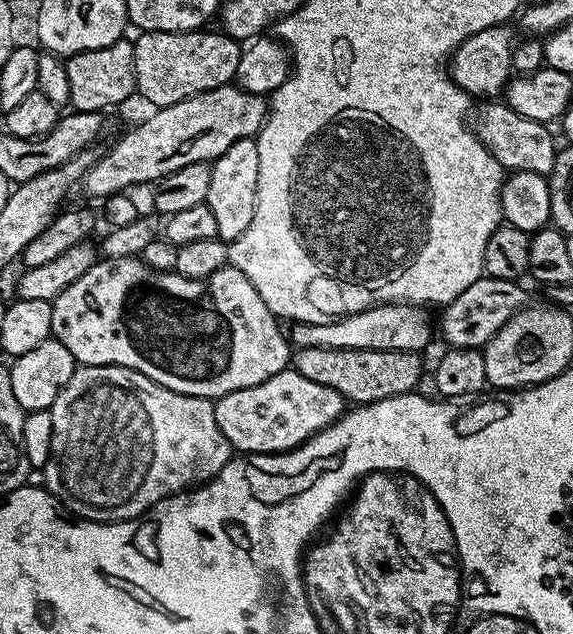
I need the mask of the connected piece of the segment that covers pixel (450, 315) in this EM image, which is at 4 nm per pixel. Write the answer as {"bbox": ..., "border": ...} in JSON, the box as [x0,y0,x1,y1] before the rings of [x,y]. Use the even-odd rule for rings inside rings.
{"bbox":[437,277,529,348],"border":[[[481,277],[465,293],[461,293],[452,303],[442,308],[443,320],[438,320],[437,331],[443,334],[448,348],[452,347],[478,347],[483,348],[522,307],[528,306],[529,299],[525,292],[519,288],[520,284],[514,279],[492,279]]]}

